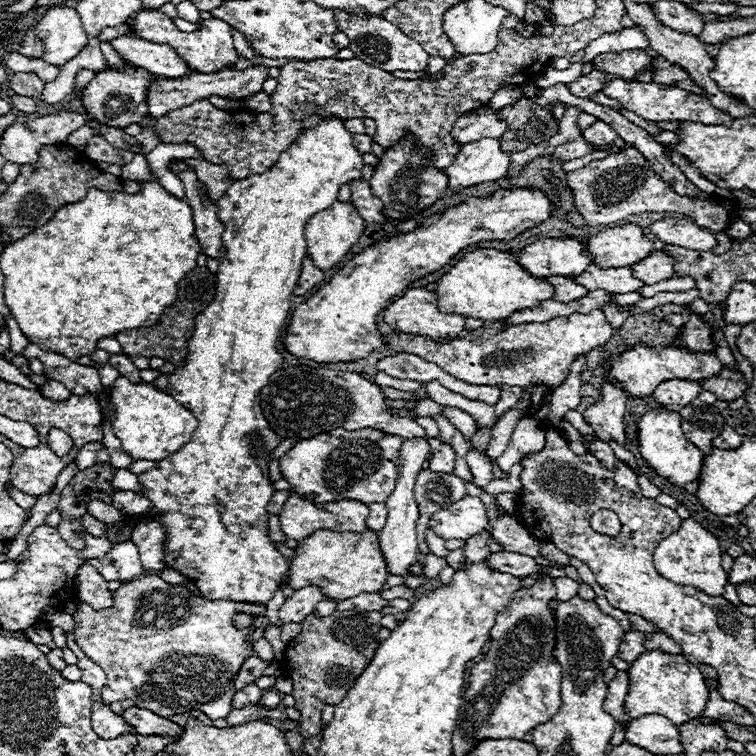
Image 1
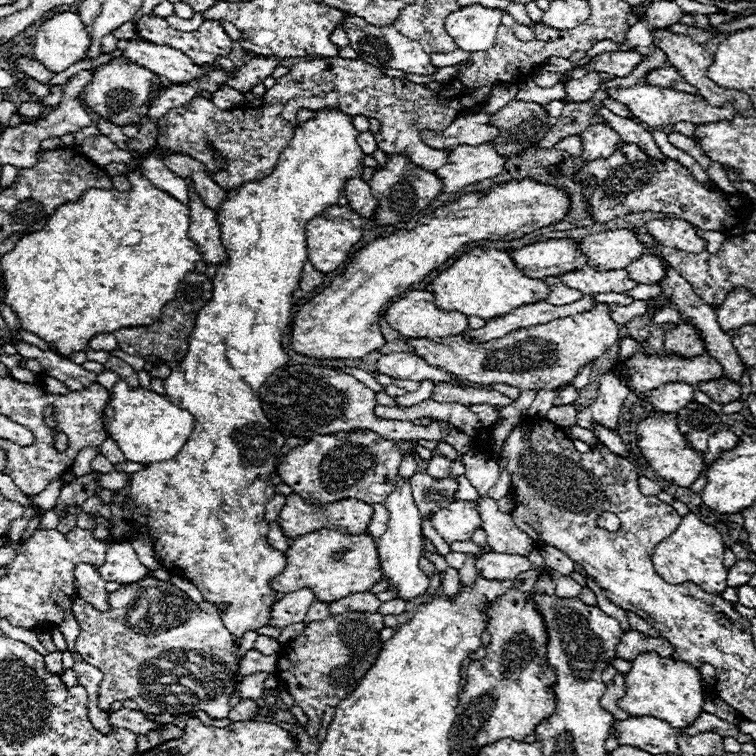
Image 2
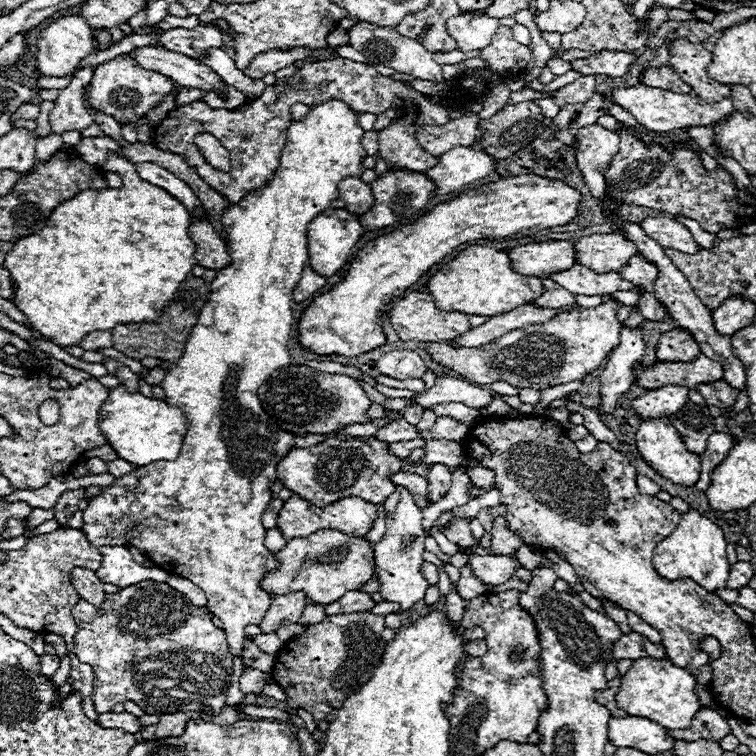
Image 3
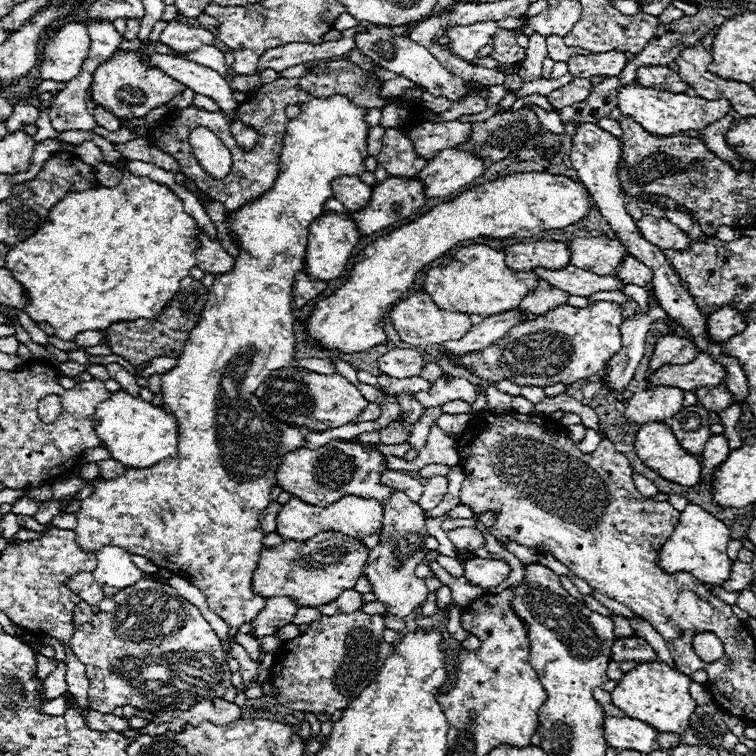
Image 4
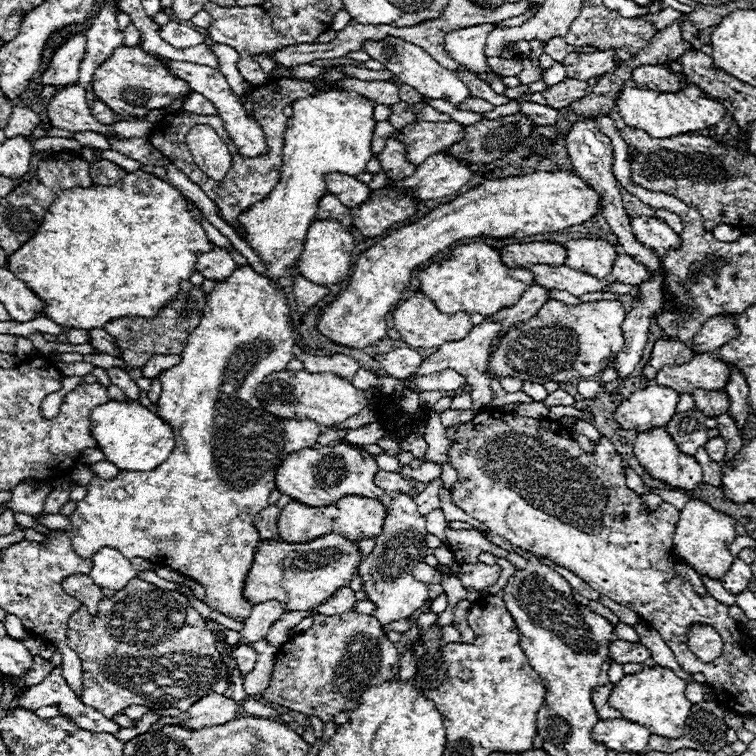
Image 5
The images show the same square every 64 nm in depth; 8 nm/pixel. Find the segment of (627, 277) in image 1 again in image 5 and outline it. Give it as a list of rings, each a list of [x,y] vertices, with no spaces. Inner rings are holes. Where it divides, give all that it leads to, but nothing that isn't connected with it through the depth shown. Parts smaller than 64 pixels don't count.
[[[528,266],[528,270],[534,274],[534,282],[544,288],[556,288],[556,290],[568,290],[574,296],[582,296],[586,292],[596,292],[610,284],[610,280],[596,280],[594,276],[588,276],[578,270],[570,270],[566,266]]]

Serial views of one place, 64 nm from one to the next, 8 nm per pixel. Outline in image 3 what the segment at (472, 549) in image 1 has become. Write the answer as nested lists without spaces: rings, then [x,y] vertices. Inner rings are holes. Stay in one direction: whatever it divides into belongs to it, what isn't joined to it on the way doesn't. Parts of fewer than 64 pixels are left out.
[[[466,564],[466,566],[462,568],[460,580],[456,582],[456,590],[458,590],[458,594],[460,594],[460,598],[462,598],[462,600],[470,602],[472,598],[476,598],[476,596],[484,594],[484,592],[486,592],[486,586],[484,586],[482,582],[476,582],[476,578],[474,578],[474,574],[472,574],[470,566]]]

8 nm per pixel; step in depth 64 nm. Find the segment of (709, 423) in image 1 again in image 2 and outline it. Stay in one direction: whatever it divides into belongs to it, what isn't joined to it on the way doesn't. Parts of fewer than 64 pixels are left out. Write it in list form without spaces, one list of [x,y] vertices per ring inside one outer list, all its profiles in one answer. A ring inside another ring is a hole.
[[[690,402],[690,406],[678,410],[676,424],[678,430],[686,436],[688,444],[698,452],[706,452],[708,438],[722,428],[718,414],[714,414],[708,406],[698,402]]]

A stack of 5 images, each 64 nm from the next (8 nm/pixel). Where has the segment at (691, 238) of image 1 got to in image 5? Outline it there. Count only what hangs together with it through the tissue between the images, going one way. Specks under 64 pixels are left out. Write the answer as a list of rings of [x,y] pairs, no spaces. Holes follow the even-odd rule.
[[[648,216],[632,218],[630,226],[632,226],[636,240],[648,248],[662,252],[662,248],[668,250],[668,248],[680,246],[680,236],[674,234],[664,222],[656,220],[656,218],[648,218]]]

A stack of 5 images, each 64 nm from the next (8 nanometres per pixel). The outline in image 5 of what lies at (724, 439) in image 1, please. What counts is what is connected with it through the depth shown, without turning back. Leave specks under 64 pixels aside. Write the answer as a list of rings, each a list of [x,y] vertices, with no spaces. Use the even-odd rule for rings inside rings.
[[[718,436],[718,438],[708,440],[704,448],[706,448],[708,456],[710,456],[714,462],[722,462],[722,460],[724,460],[724,454],[726,454],[726,444],[724,444],[724,440],[722,440],[720,436]]]

